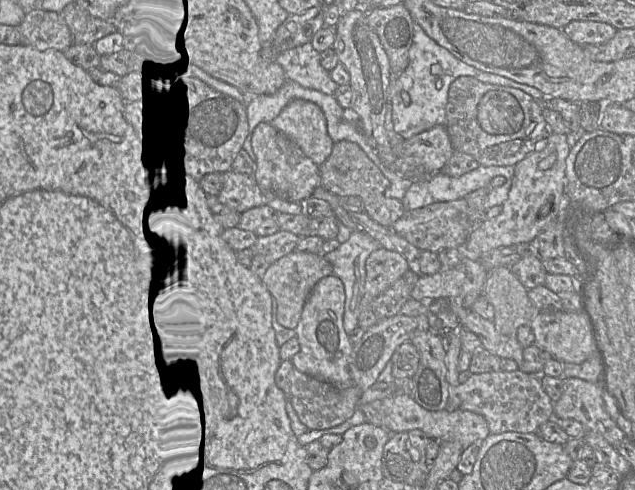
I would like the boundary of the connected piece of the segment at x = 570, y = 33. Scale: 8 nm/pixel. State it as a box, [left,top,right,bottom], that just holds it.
[563,21,618,46]

